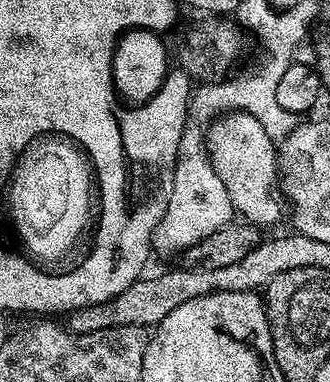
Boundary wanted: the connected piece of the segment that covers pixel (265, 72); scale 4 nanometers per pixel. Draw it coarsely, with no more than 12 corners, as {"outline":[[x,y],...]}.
{"outline":[[277,62],[192,91],[156,253],[180,255],[234,221],[203,131],[255,116],[274,140],[299,125],[277,110]]}

